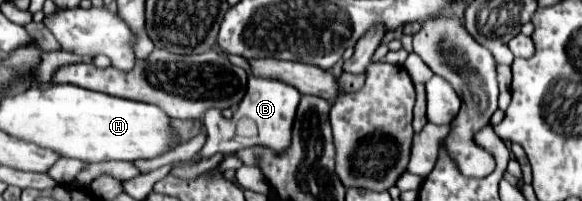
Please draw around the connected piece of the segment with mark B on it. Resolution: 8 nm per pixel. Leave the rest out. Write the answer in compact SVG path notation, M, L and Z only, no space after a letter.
M249 75L247 93L245 93L243 101L239 103L237 111L233 113L233 117L225 119L219 109L209 109L207 115L203 115L203 125L209 135L205 147L191 161L177 163L177 165L191 165L191 163L197 163L215 153L227 155L227 153L235 153L243 147L253 147L253 145L267 147L267 149L275 151L277 155L281 155L283 151L287 151L287 147L291 147L291 127L295 121L295 111L297 111L299 99L301 99L301 93L295 87L289 87L287 83L281 83L277 79Z

